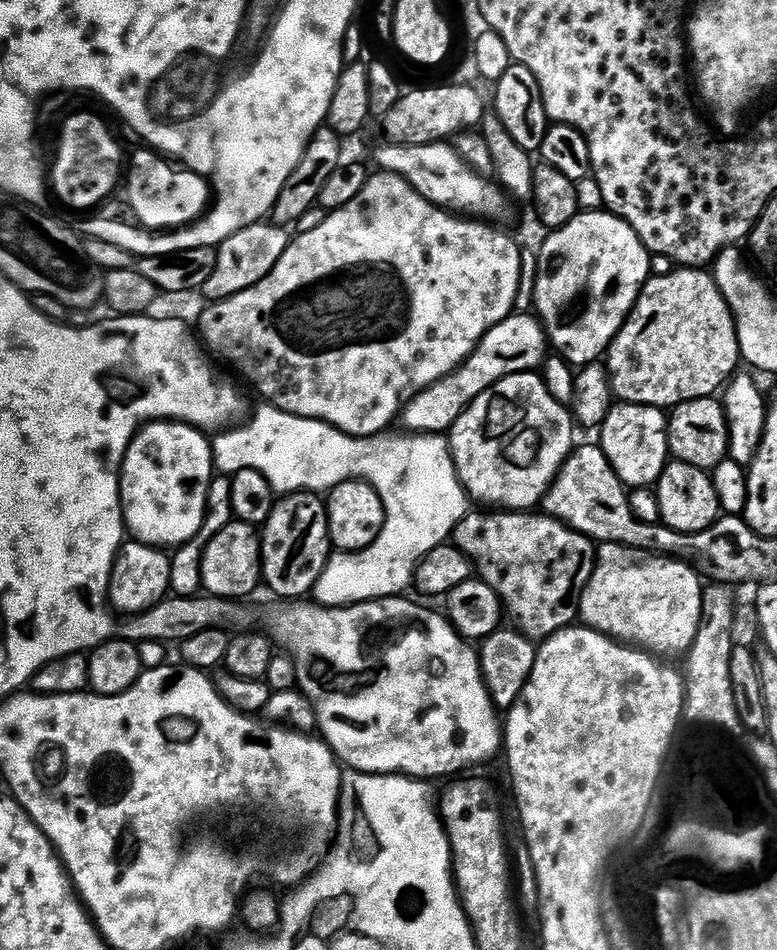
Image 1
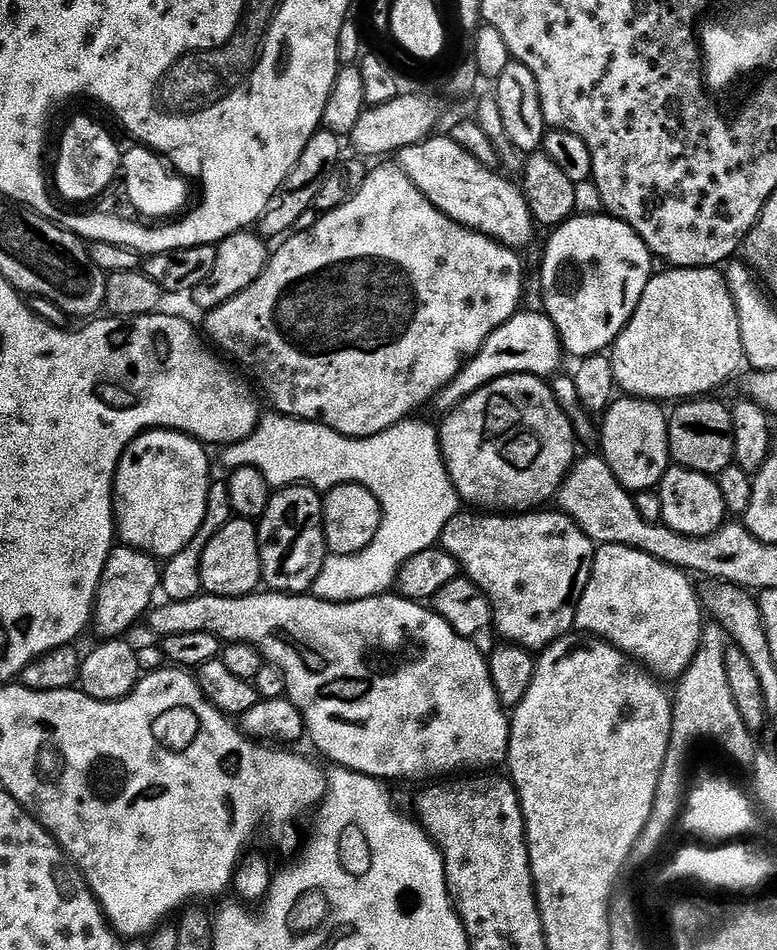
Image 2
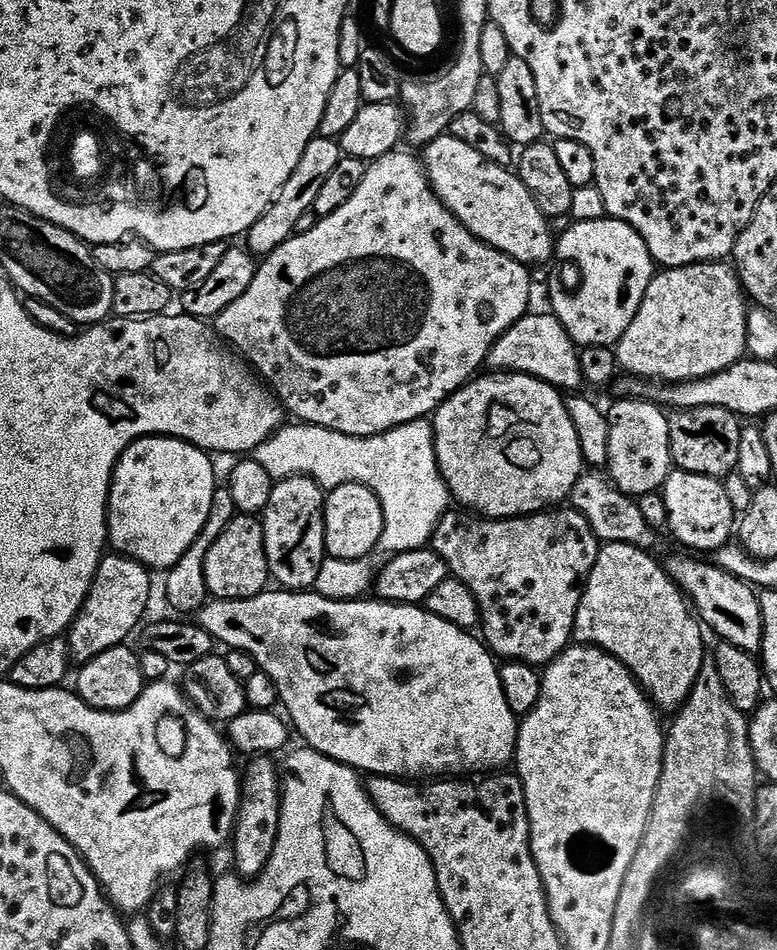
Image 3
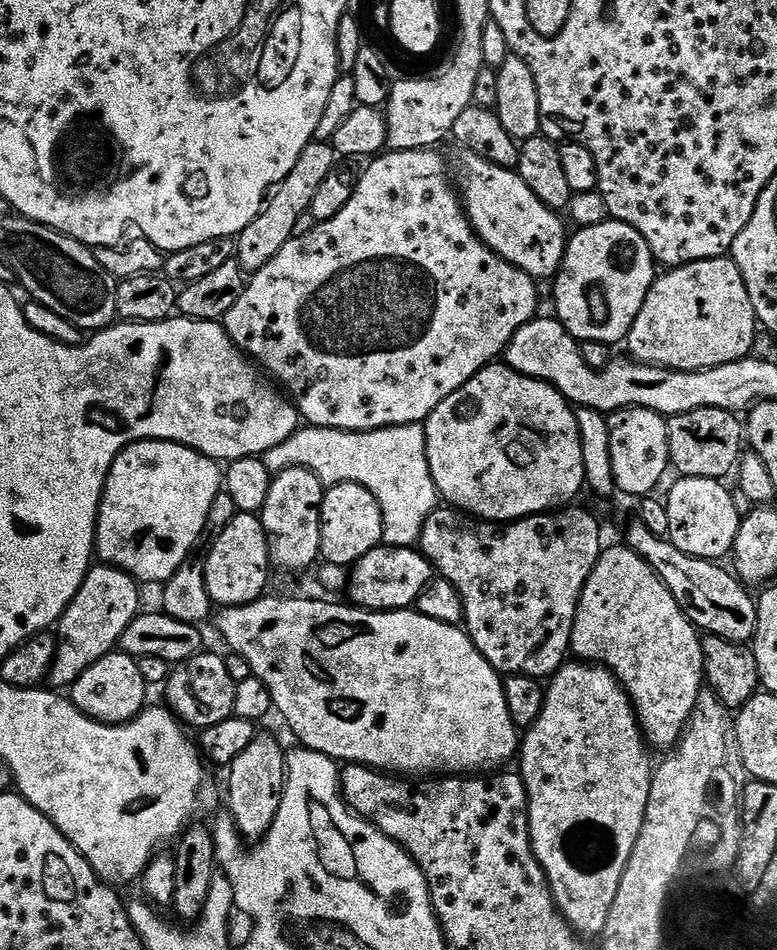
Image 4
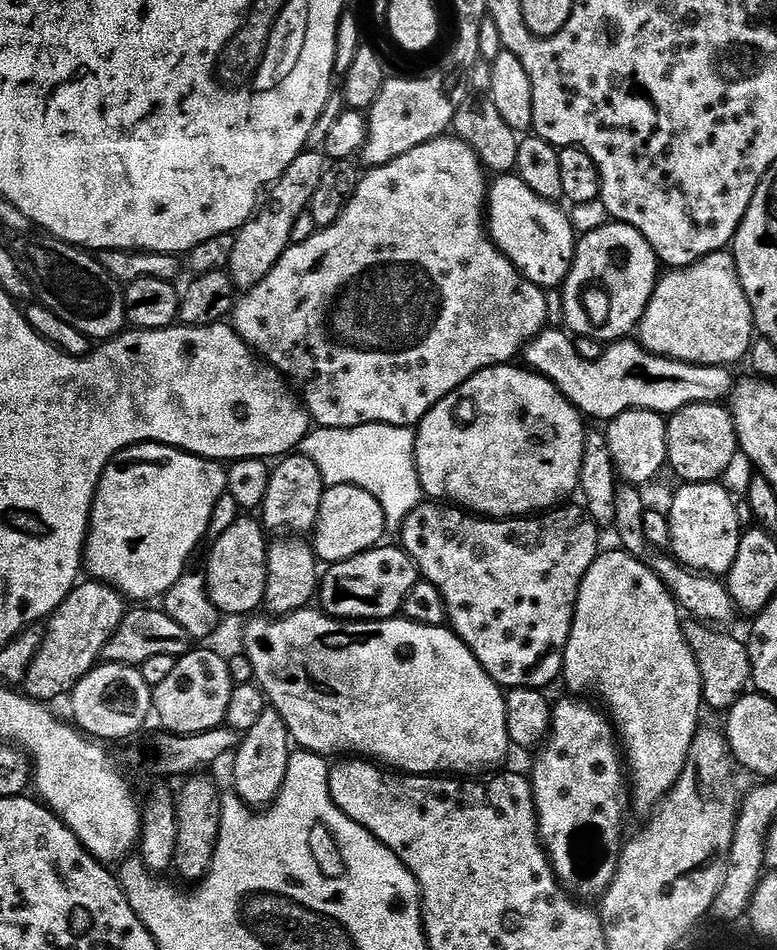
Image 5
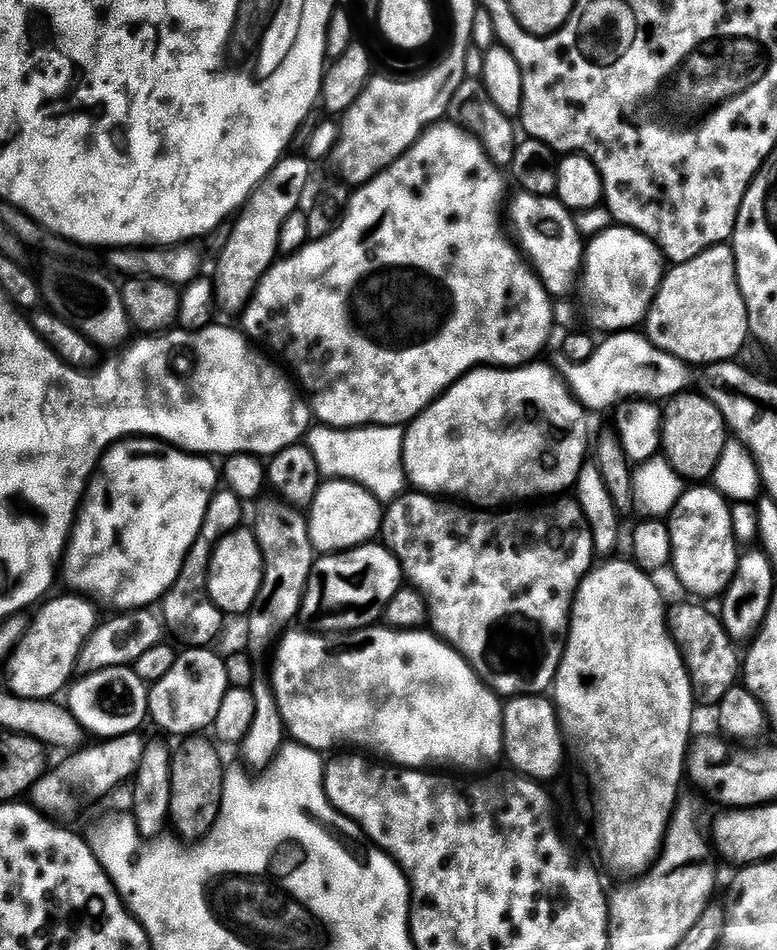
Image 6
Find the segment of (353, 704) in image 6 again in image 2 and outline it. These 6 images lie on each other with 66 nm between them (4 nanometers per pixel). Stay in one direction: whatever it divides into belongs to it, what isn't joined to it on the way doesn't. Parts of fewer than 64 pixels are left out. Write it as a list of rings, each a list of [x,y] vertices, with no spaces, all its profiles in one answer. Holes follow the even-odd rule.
[[[260,590],[251,596],[210,596],[201,594],[193,600],[183,601],[179,605],[180,612],[164,612],[157,618],[160,628],[168,628],[169,633],[189,632],[214,634],[221,642],[246,642],[263,654],[265,661],[276,664],[284,671],[286,678],[286,699],[300,711],[304,719],[307,739],[316,743],[316,748],[324,756],[329,756],[333,765],[341,768],[352,768],[367,776],[374,776],[381,781],[388,780],[428,780],[444,778],[447,772],[456,772],[459,768],[468,770],[488,770],[491,764],[503,765],[508,759],[508,729],[510,716],[501,704],[492,675],[488,669],[485,653],[475,648],[471,639],[460,636],[450,624],[433,611],[431,607],[415,600],[405,600],[399,594],[371,596],[365,600],[350,600],[343,604],[335,604],[329,600],[319,600],[311,594],[285,594],[271,590]]]

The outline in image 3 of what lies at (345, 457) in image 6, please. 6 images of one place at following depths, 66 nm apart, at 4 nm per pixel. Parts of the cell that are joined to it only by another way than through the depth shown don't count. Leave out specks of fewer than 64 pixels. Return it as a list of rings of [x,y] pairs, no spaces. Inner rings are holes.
[[[427,419],[377,436],[347,436],[303,422],[290,424],[262,442],[254,453],[273,481],[308,476],[325,490],[338,484],[365,484],[382,506],[384,529],[379,551],[385,552],[385,557],[418,550],[431,541],[438,522],[450,511],[450,493],[436,461],[436,439]]]

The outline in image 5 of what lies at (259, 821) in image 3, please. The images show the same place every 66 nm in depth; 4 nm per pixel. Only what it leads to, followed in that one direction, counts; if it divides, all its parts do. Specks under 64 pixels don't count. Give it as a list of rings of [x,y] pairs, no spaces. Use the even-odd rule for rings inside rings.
[[[265,707],[258,722],[243,735],[235,749],[232,766],[235,795],[254,810],[272,804],[280,795],[281,786],[284,785],[291,753],[292,740],[285,720],[275,708]]]

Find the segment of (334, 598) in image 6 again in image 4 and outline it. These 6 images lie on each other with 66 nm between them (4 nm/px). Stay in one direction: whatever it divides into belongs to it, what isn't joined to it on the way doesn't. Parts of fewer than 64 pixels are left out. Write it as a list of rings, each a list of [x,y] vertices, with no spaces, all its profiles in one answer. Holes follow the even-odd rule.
[[[381,546],[351,565],[346,596],[355,607],[366,608],[369,612],[402,612],[415,605],[433,579],[432,561],[425,558],[423,552],[415,547]]]

